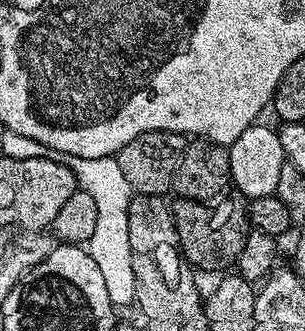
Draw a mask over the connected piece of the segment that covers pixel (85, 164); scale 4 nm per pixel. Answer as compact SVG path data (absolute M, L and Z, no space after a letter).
M60 154L58 159L75 173L78 189L89 192L89 196L93 196L97 203L97 228L93 228L89 249L93 260L97 260L97 268L101 268L103 274L111 276L107 279L107 287L116 295L123 294L124 300L129 304L134 303L135 277L133 256L129 248L129 204L133 191L129 180L125 180L125 172L121 172L118 157L82 158Z

